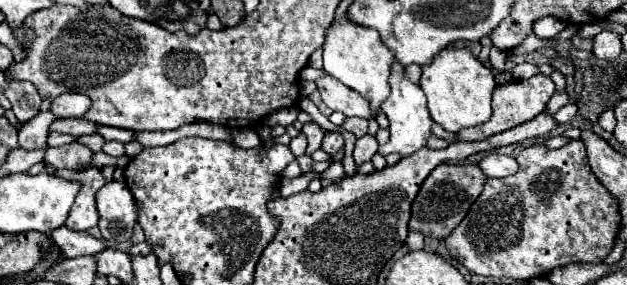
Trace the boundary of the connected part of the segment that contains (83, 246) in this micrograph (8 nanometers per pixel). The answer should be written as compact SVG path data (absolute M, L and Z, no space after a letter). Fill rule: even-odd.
M58 227L50 233L52 241L62 249L64 257L80 257L80 255L96 255L106 249L104 239L96 239L90 233L72 231L68 227Z

